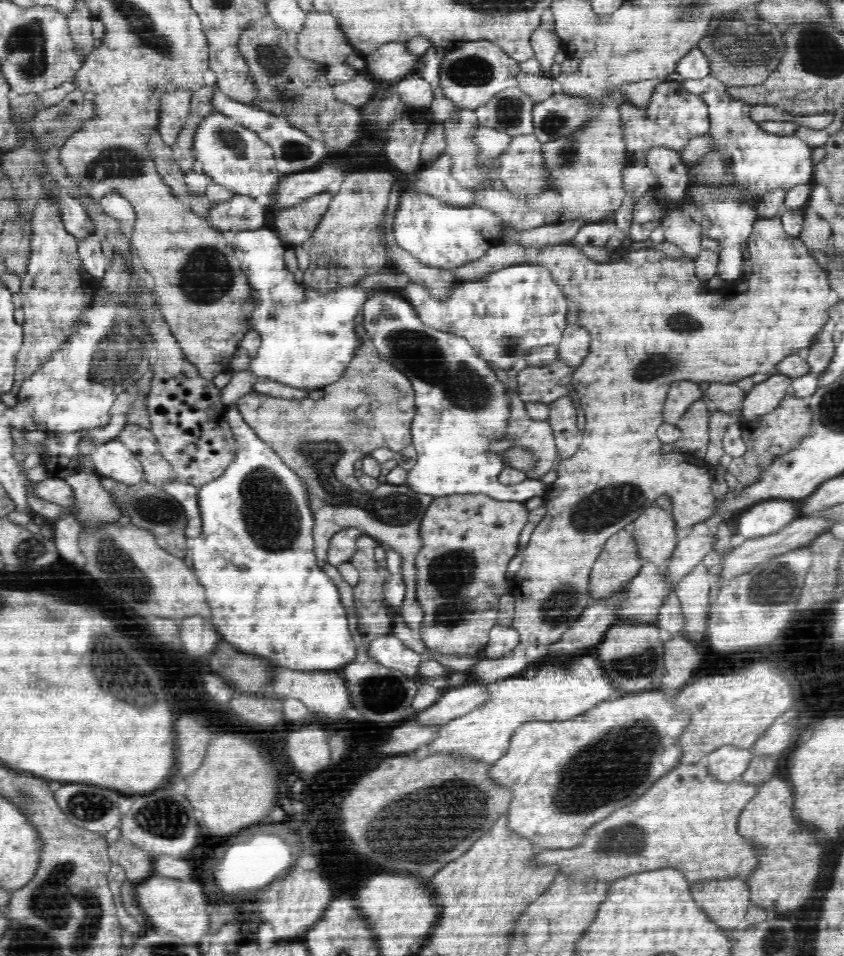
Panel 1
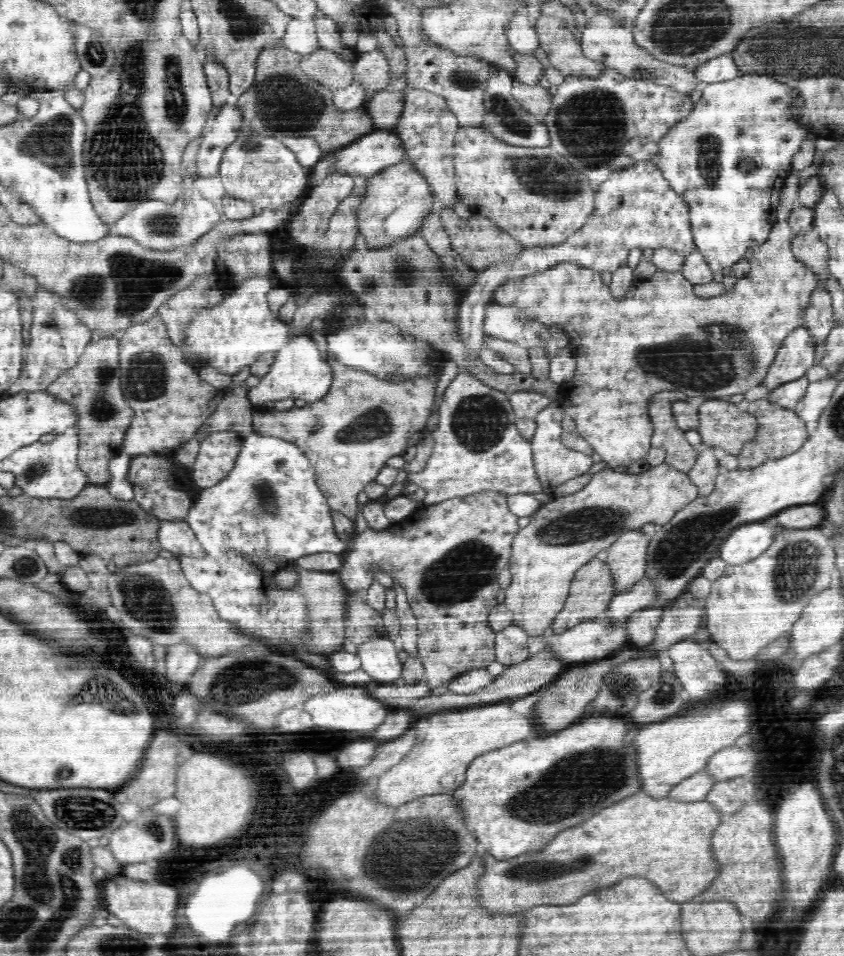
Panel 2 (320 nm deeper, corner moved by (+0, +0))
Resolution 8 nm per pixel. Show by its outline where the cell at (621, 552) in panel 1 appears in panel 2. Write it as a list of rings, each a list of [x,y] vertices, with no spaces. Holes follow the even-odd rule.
[[[596,557],[591,559],[577,570],[576,576],[574,576],[572,582],[569,584],[569,594],[565,600],[565,604],[557,614],[553,624],[550,625],[550,630],[552,630],[554,635],[557,635],[580,624],[580,622],[600,616],[607,609],[609,602],[615,594],[616,581],[612,577],[612,569],[610,569],[608,563]]]

